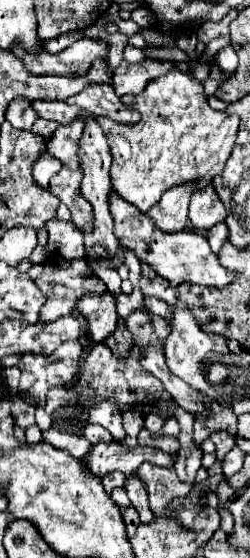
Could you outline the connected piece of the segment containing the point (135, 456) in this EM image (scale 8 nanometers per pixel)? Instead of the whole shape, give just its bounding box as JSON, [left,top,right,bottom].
[82,441,176,477]

